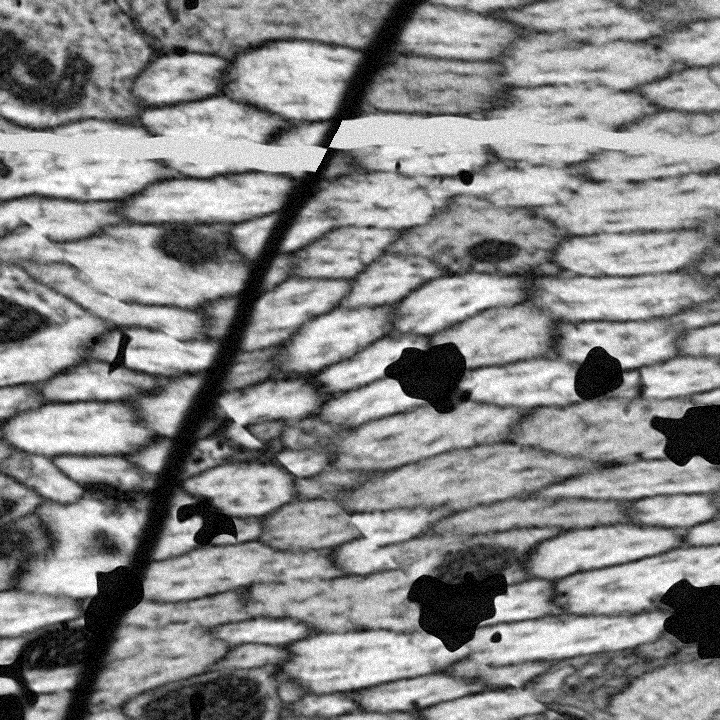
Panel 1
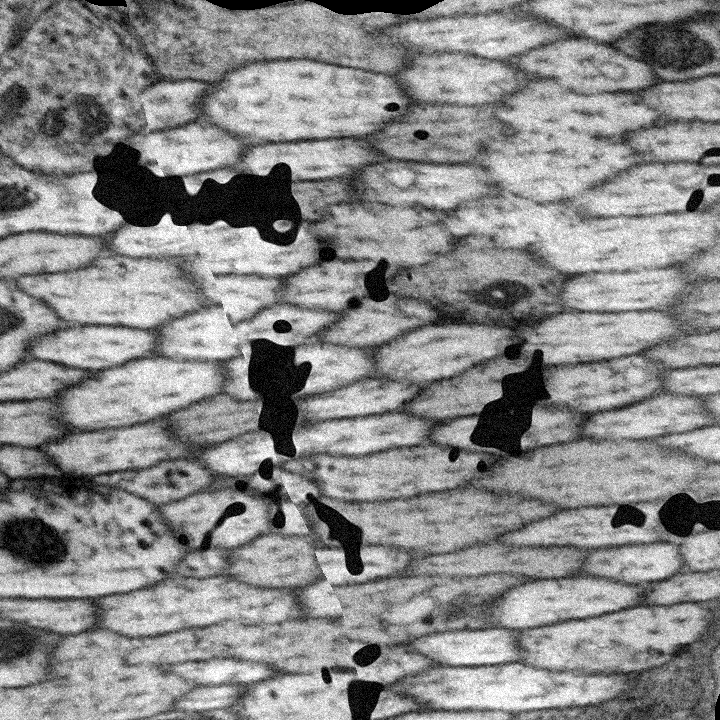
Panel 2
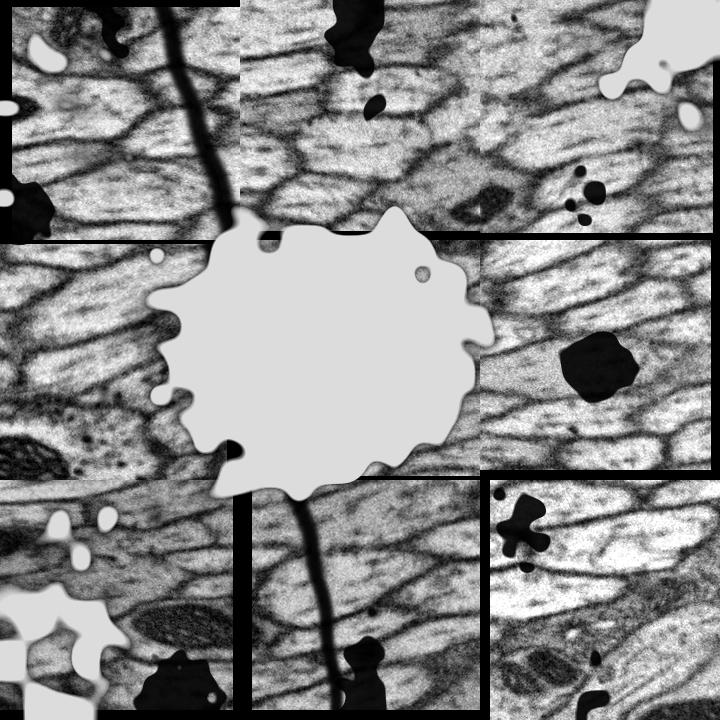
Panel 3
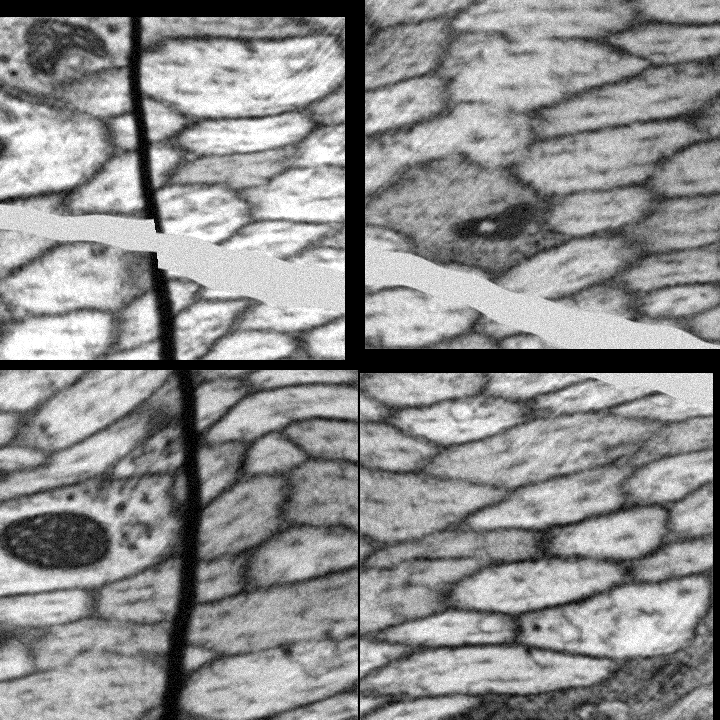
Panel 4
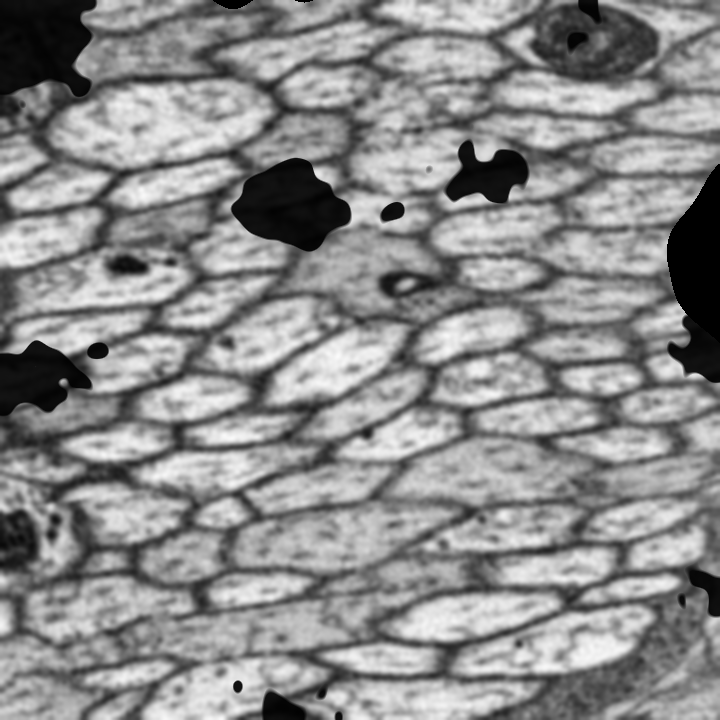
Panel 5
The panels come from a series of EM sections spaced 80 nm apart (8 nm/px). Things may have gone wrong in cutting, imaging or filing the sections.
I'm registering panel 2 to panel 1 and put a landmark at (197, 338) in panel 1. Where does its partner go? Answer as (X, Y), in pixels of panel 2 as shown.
(170, 355)

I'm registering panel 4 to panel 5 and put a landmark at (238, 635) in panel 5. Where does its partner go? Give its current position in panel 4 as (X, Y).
(260, 626)

